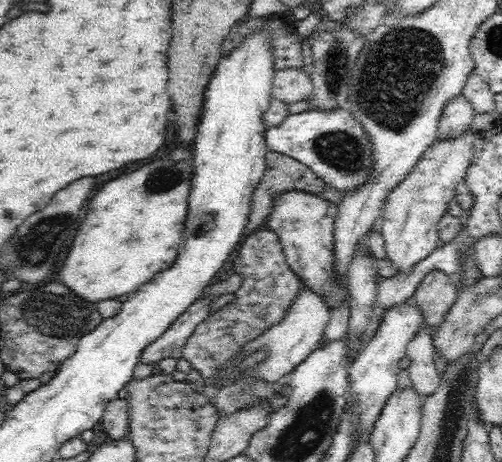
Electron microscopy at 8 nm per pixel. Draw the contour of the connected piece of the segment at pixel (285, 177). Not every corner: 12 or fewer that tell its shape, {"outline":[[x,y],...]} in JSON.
{"outline":[[270,150],[252,193],[249,236],[266,221],[273,199],[288,190],[327,189],[297,159]]}

